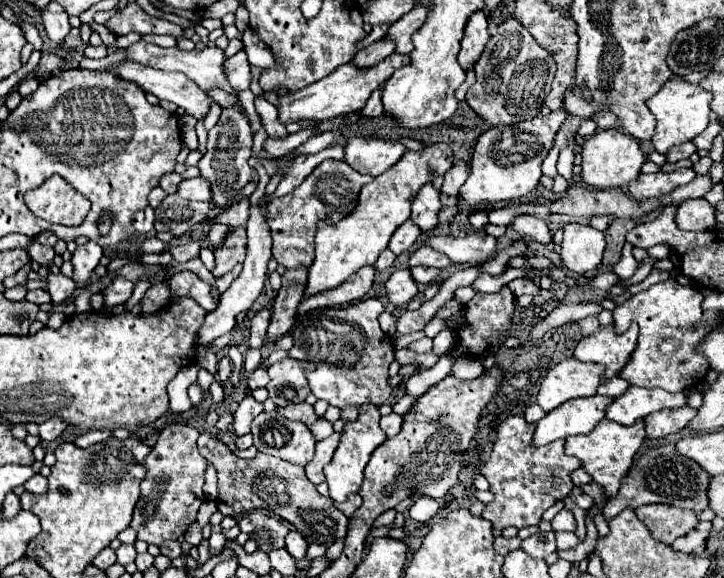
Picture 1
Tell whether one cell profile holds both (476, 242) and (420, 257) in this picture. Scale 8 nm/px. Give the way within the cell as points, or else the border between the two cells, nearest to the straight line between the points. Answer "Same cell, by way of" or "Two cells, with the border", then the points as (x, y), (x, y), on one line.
Two cells, with the border (425, 244), (429, 247), (433, 247), (433, 249), (439, 250), (441, 253), (447, 254), (447, 257), (450, 257), (452, 260), (455, 260), (456, 263)

